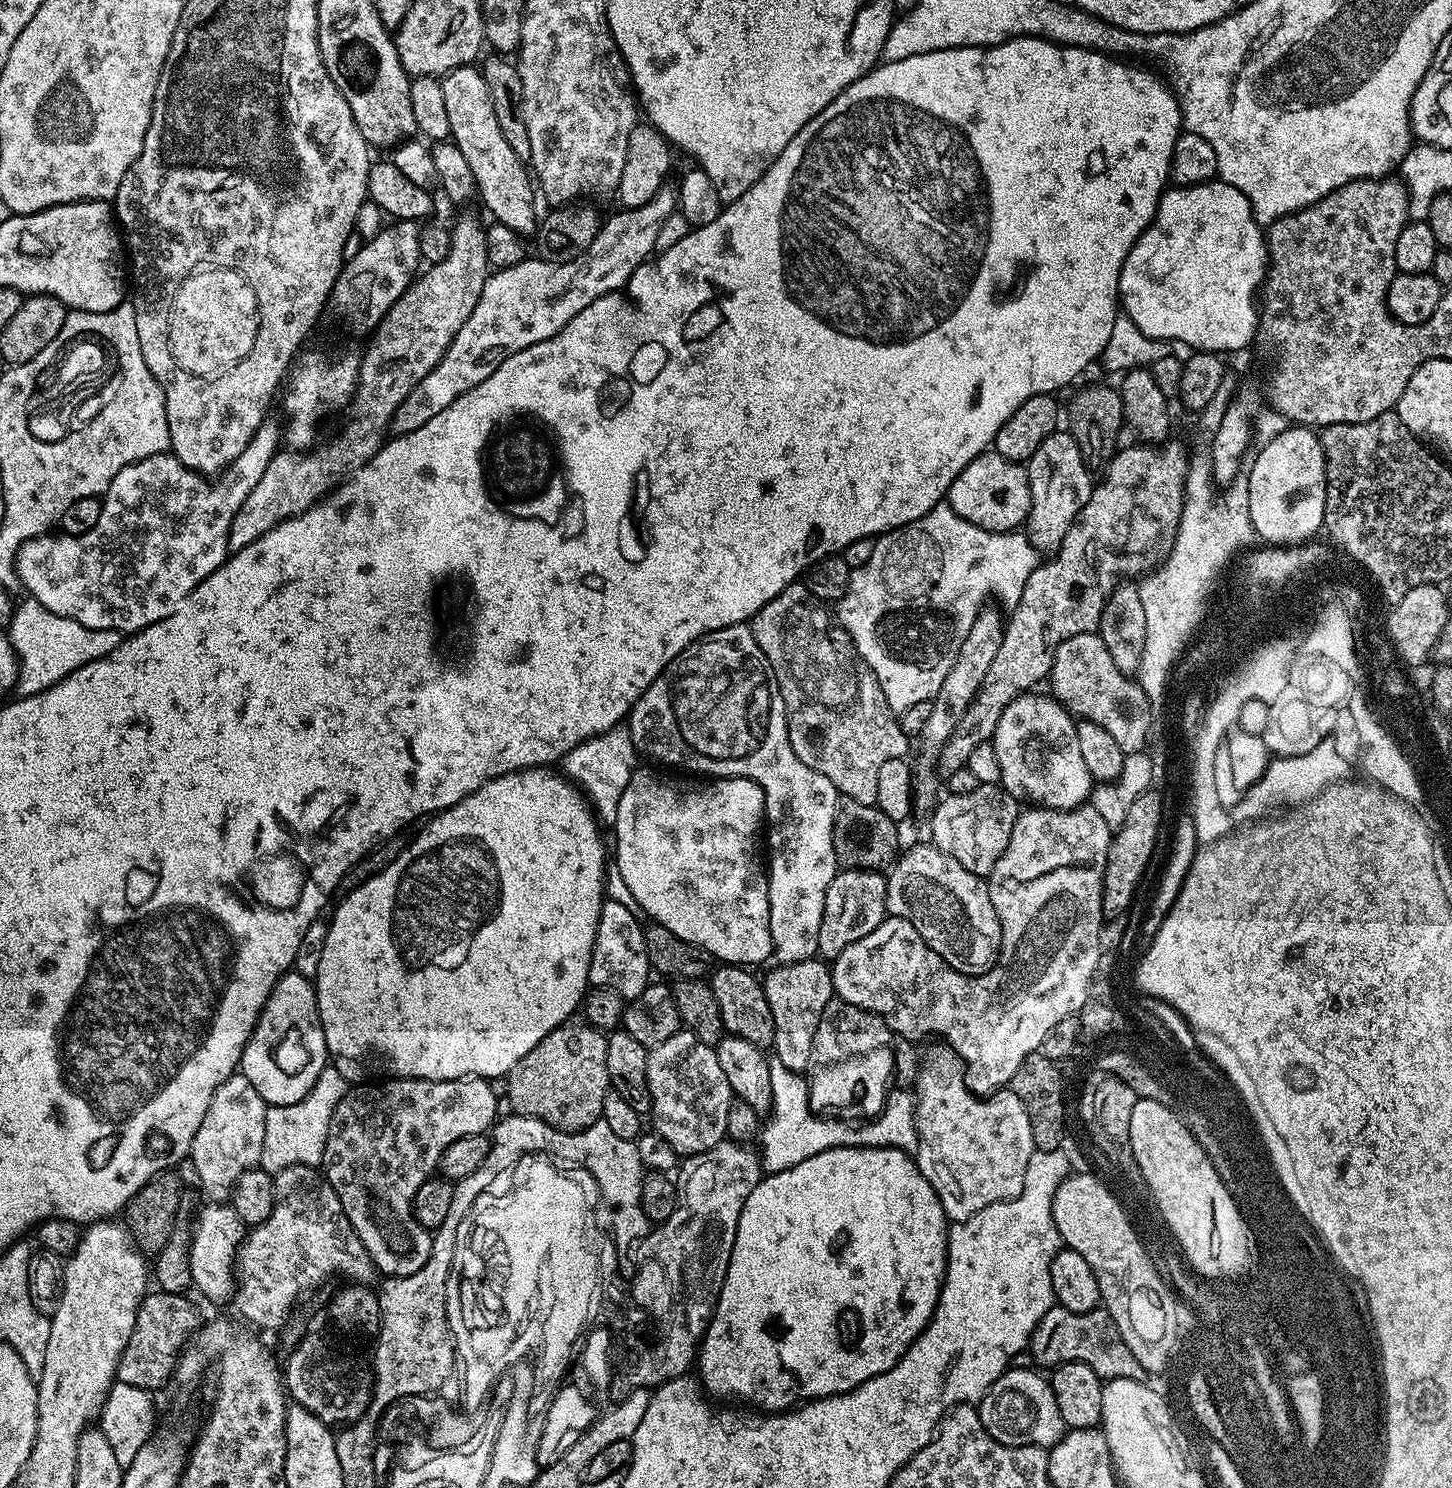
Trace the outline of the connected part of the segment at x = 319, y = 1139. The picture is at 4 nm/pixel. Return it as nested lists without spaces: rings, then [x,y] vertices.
[[[325,1066],[318,1082],[302,1098],[302,1102],[294,1102],[290,1106],[269,1107],[266,1114],[266,1138],[259,1167],[273,1174],[299,1164],[319,1165],[324,1159],[326,1150],[326,1134],[330,1132],[330,1118],[334,1118],[334,1110],[338,1110],[338,1102],[350,1087],[350,1081],[333,1066]]]

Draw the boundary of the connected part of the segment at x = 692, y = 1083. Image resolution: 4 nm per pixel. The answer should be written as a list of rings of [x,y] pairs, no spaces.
[[[681,1030],[648,1053],[648,1081],[652,1110],[651,1127],[681,1157],[696,1156],[728,1135],[726,1114],[734,1099],[730,1082],[718,1062],[715,1047],[693,1032]]]

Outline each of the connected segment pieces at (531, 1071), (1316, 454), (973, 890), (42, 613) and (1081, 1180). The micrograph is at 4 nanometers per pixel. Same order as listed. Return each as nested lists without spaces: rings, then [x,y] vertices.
[[[583,1018],[563,1020],[526,1058],[522,1058],[508,1071],[506,1095],[514,1102],[518,1116],[533,1116],[563,1132],[582,1132],[600,1119],[602,1102],[610,1091],[608,1071],[606,1070],[607,1035],[598,1031],[593,1024]]]
[[[1293,425],[1283,431],[1270,444],[1257,451],[1248,479],[1248,506],[1255,535],[1269,545],[1293,545],[1313,539],[1323,527],[1325,500],[1327,498],[1327,460],[1322,450],[1319,435],[1305,425]]]
[[[931,842],[916,844],[909,852],[904,850],[899,853],[886,879],[887,915],[910,921],[918,930],[918,934],[922,934],[922,938],[928,941],[930,950],[940,955],[951,968],[972,974],[977,970],[987,969],[999,956],[1000,919],[994,910],[994,902],[990,902],[987,883],[970,870],[966,870],[966,866],[958,862],[958,858],[950,858],[950,854],[946,854]]]
[[[28,598],[25,601],[25,604],[15,605],[12,621],[6,625],[6,635],[20,661],[20,676],[15,687],[20,696],[36,696],[39,692],[45,692],[74,670],[110,654],[121,642],[121,633],[114,630],[87,628],[46,610],[46,606],[36,600]]]
[[[1091,1171],[1070,1174],[1058,1186],[1052,1203],[1054,1226],[1058,1226],[1061,1241],[1074,1249],[1086,1262],[1090,1262],[1090,1270],[1094,1270],[1094,1278],[1098,1278],[1100,1302],[1110,1318],[1118,1326],[1118,1334],[1122,1334],[1122,1342],[1130,1346],[1130,1354],[1138,1358],[1138,1363],[1145,1372],[1148,1368],[1160,1368],[1162,1360],[1162,1308],[1172,1308],[1173,1289],[1160,1276],[1156,1264],[1150,1254],[1143,1248],[1140,1233],[1129,1222],[1124,1220],[1116,1201],[1112,1200],[1112,1191],[1099,1175]]]

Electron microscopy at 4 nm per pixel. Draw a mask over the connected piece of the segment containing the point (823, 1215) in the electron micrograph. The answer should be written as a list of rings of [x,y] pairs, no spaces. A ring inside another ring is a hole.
[[[831,1148],[822,1150],[822,1154],[814,1154],[814,1158],[806,1158],[806,1162],[798,1162],[798,1166],[765,1175],[758,1186],[754,1186],[750,1198],[746,1198],[746,1206],[742,1206],[730,1266],[716,1308],[712,1311],[712,1321],[698,1345],[698,1380],[703,1391],[709,1397],[752,1399],[761,1413],[775,1414],[822,1396],[841,1396],[890,1370],[920,1337],[940,1304],[944,1271],[948,1265],[949,1227],[950,1221],[942,1210],[942,1202],[938,1202],[938,1194],[934,1194],[934,1188],[918,1170],[915,1159],[901,1148]]]

